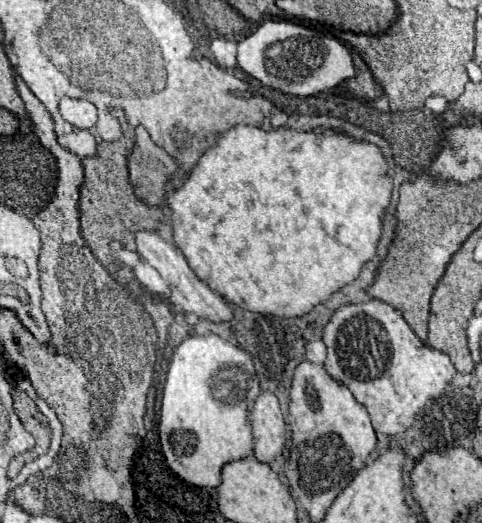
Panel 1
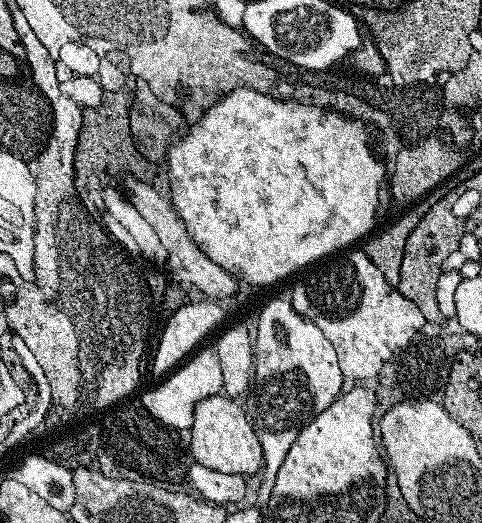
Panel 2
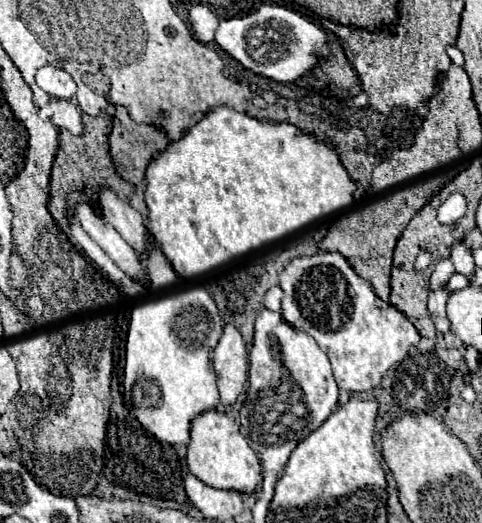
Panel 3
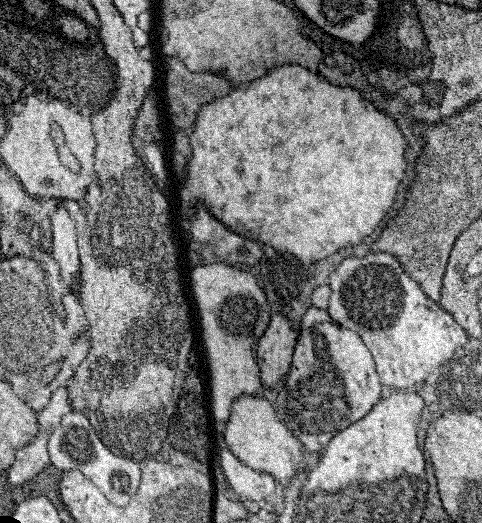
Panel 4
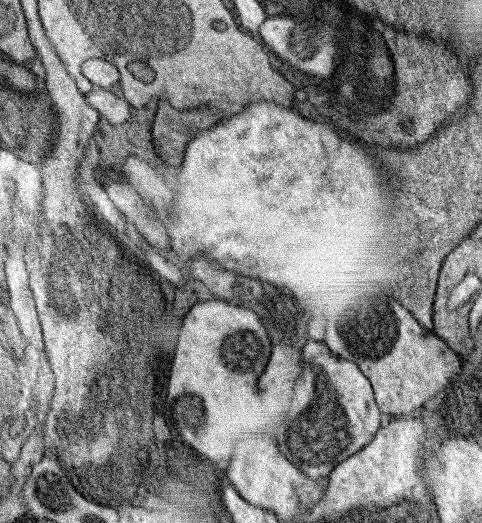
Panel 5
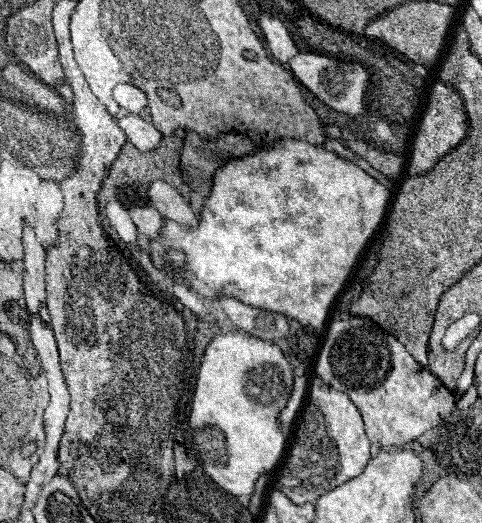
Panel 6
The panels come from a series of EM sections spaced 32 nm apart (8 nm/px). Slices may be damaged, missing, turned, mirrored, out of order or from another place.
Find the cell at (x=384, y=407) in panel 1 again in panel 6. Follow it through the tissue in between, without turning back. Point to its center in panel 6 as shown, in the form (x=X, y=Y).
(x=399, y=401)

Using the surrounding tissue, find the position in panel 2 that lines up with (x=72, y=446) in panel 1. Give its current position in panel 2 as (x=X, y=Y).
(x=61, y=405)

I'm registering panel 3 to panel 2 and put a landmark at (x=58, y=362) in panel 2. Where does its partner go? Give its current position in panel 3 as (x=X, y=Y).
(x=29, y=349)

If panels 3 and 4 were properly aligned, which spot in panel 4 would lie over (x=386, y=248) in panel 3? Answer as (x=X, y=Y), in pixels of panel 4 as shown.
(x=444, y=248)

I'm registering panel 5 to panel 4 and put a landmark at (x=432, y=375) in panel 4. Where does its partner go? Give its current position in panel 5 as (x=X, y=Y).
(x=429, y=401)

